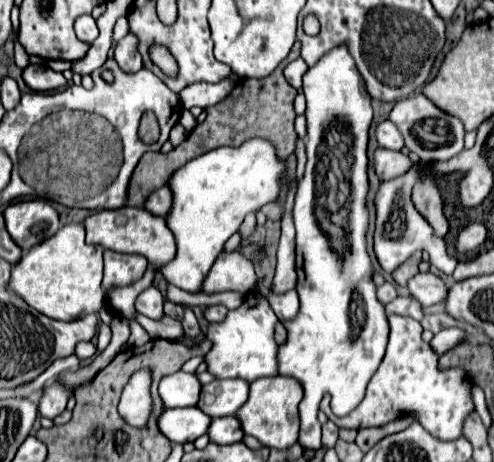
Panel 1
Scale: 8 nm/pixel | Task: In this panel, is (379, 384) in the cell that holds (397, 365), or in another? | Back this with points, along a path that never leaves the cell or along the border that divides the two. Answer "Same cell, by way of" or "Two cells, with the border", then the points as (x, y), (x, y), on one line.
Same cell, by way of (389, 367)

